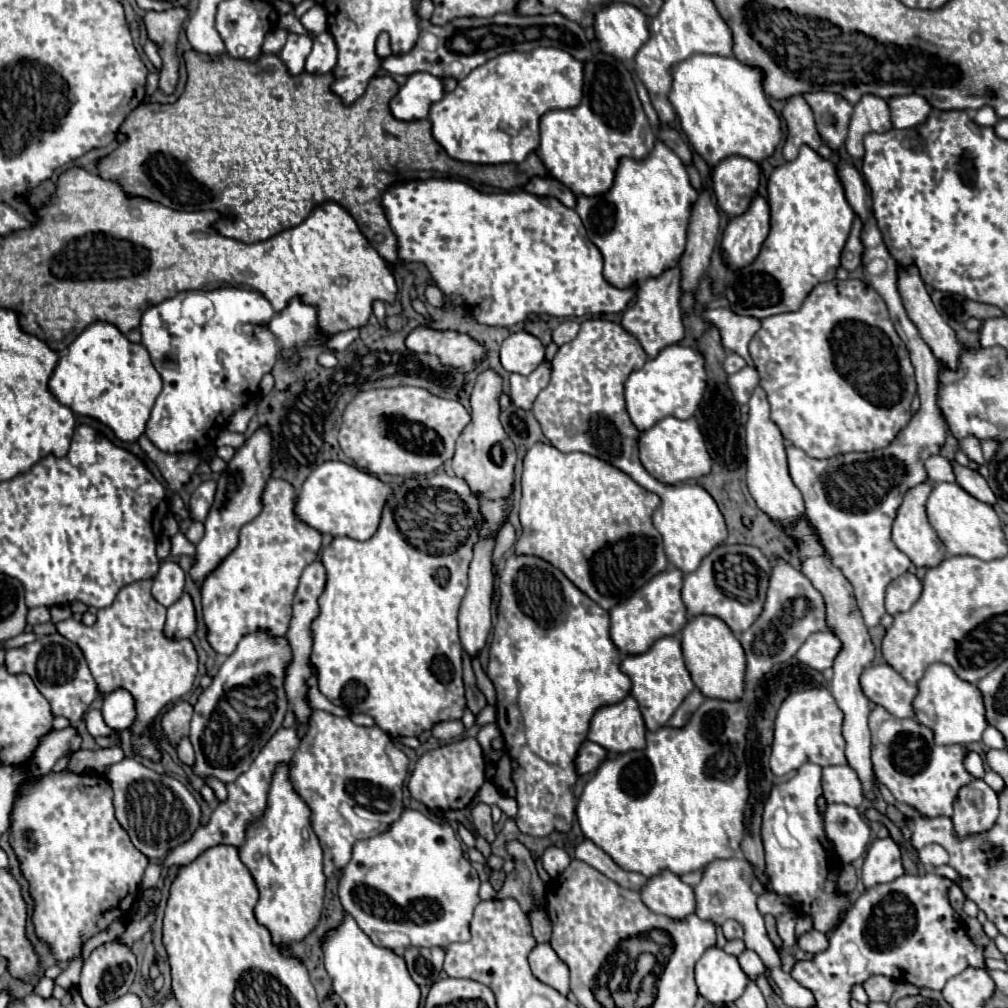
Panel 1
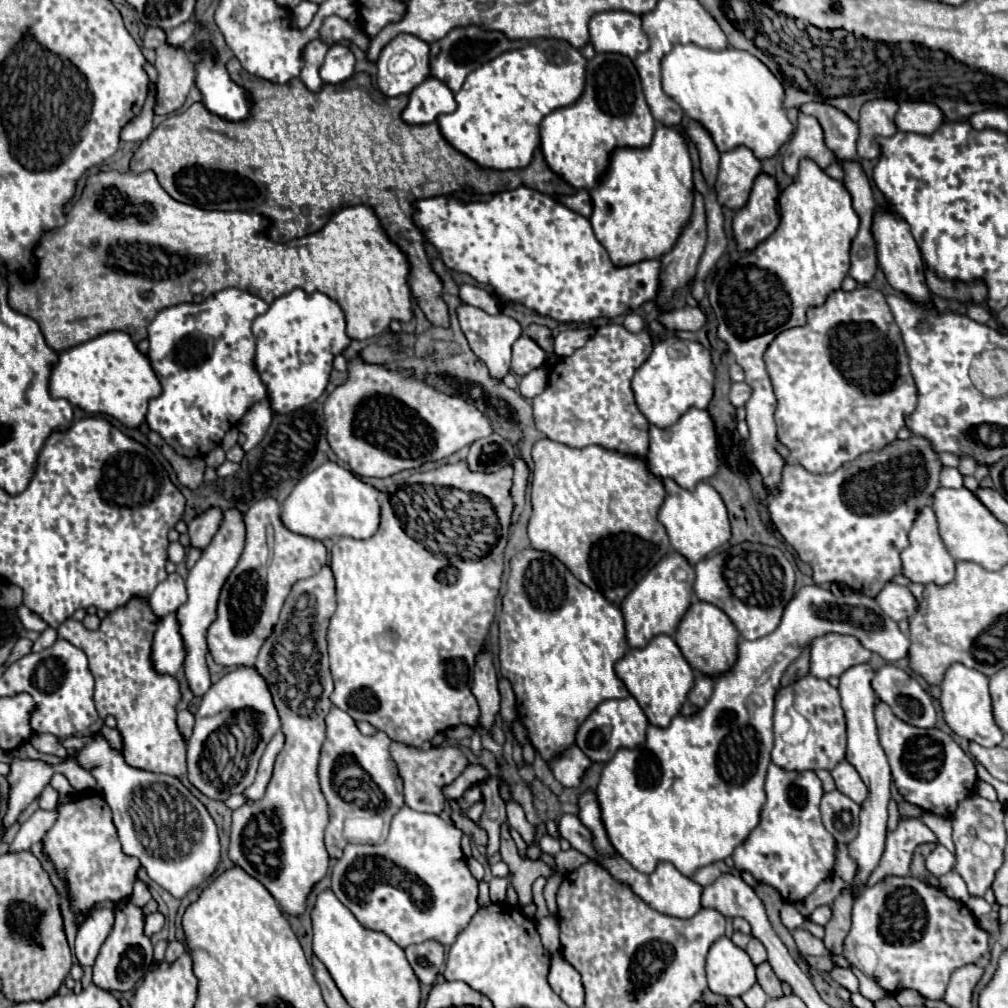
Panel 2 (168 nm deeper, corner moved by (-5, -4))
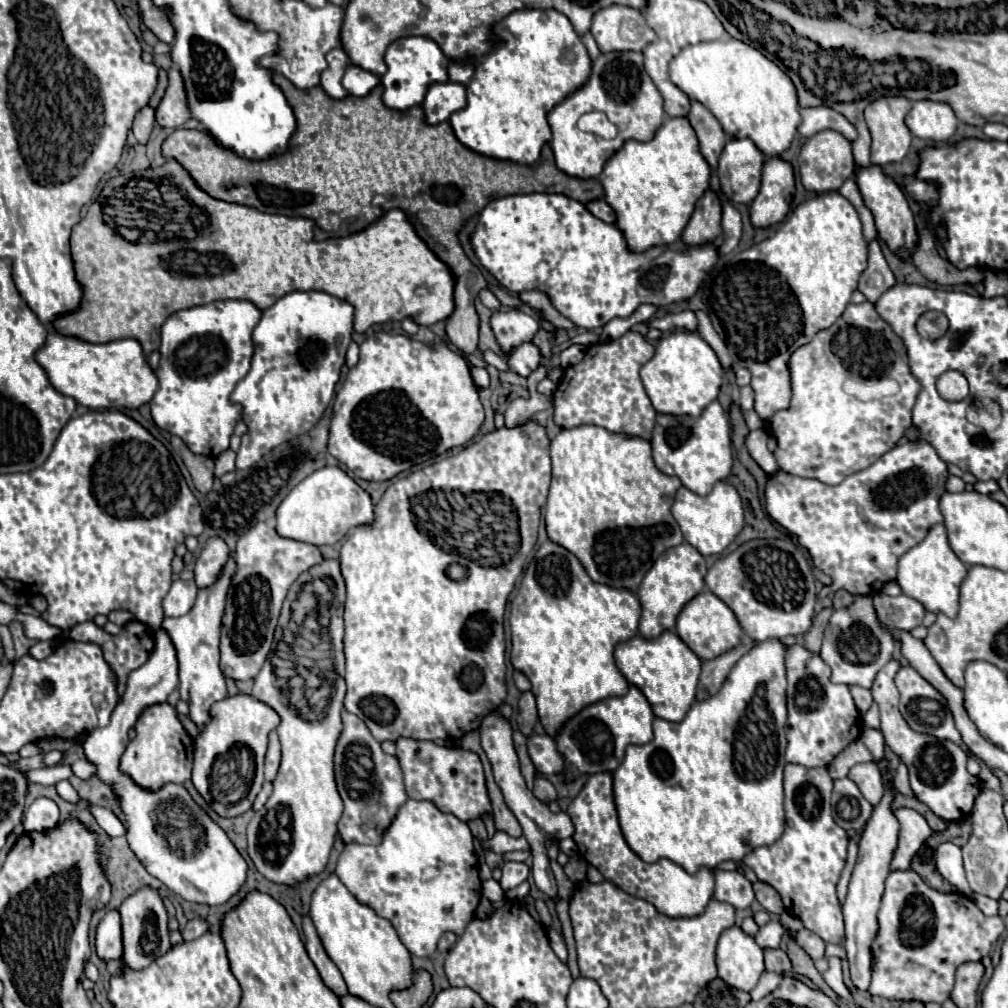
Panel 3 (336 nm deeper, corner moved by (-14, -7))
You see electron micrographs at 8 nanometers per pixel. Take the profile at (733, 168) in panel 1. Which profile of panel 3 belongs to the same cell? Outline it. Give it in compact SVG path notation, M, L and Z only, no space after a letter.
M730 139L718 159L720 189L732 203L752 203L760 189L762 151L750 139Z

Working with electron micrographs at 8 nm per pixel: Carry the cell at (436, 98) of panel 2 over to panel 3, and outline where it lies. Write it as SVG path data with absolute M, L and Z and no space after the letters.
M434 83L422 103L430 125L446 121L454 111L466 105L466 87L460 83Z

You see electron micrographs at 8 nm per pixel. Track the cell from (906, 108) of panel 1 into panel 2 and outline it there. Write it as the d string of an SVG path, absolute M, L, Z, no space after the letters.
M903 102L897 110L895 124L901 132L915 132L915 134L933 134L945 116L935 104L927 102Z

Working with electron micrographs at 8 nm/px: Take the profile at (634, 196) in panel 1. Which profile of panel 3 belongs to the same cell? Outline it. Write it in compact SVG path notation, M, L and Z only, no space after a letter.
M670 117L666 123L660 125L656 135L650 141L626 141L620 151L616 151L608 163L604 165L602 173L598 175L600 183L604 185L606 201L616 211L618 221L616 225L624 231L628 239L628 247L632 251L646 251L648 247L656 247L660 243L674 243L680 239L696 201L704 195L710 185L710 167L706 159L700 155L700 147L696 143L696 133L686 117Z

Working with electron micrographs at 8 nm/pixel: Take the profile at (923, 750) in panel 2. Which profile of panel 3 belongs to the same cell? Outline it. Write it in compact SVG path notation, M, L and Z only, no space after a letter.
M896 659L886 663L884 669L878 673L874 687L872 687L874 701L880 707L882 735L886 739L886 745L908 765L910 787L912 787L914 795L922 803L926 803L936 817L950 821L950 823L962 821L970 815L974 799L980 793L982 783L978 777L974 777L966 771L968 755L964 749L960 749L952 741L942 741L942 739L930 737L930 735L922 735L908 727L908 723L904 721L904 717L898 711L898 689L894 685L894 675L898 673L900 667L902 667L902 663Z

